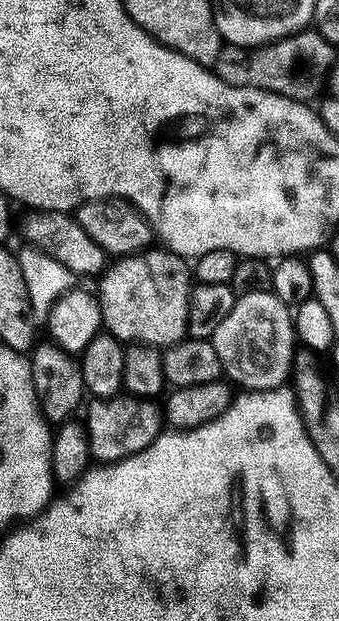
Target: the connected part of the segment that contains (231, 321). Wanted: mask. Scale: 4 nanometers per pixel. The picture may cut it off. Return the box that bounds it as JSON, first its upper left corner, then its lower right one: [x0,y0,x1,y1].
[212,291,296,392]

